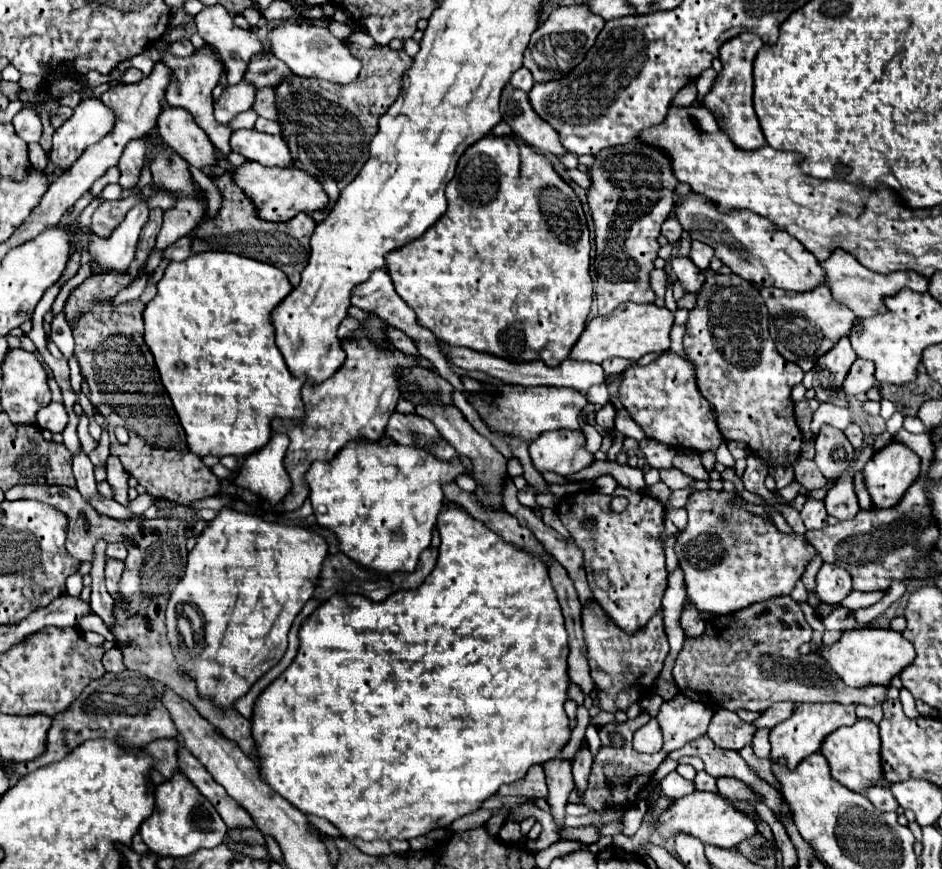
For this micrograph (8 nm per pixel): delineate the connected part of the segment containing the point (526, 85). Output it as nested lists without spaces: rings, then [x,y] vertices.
[[[525,66],[519,68],[519,70],[511,76],[511,86],[529,92],[529,88],[533,86],[533,76],[531,76],[531,72],[529,72]]]

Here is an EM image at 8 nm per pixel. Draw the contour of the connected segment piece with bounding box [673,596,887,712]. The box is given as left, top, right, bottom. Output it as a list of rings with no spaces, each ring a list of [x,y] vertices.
[[[781,596],[779,600],[767,600],[767,604],[755,604],[749,610],[739,610],[733,616],[733,630],[717,630],[711,624],[707,626],[705,634],[687,638],[673,668],[673,678],[675,684],[679,686],[679,692],[687,696],[689,700],[697,700],[709,706],[719,706],[725,710],[767,710],[775,702],[837,702],[837,704],[865,704],[865,706],[875,706],[881,704],[887,696],[887,688],[847,688],[845,684],[825,684],[825,680],[835,680],[841,682],[835,674],[831,674],[829,664],[815,652],[801,654],[799,646],[811,640],[811,626],[805,622],[803,612],[799,604],[789,598]]]

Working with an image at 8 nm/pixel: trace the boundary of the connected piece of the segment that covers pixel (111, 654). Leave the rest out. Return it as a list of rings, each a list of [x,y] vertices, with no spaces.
[[[119,648],[107,650],[107,654],[103,656],[103,666],[105,666],[107,672],[113,672],[113,674],[123,672],[125,666],[123,666],[123,654],[121,654],[121,650]]]

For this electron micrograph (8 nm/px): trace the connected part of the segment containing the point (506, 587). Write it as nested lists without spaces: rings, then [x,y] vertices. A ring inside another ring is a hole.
[[[455,506],[445,508],[439,514],[437,528],[441,534],[437,566],[417,590],[397,592],[385,602],[351,596],[351,604],[347,604],[347,608],[343,608],[343,596],[335,596],[335,600],[327,600],[327,604],[317,606],[299,630],[299,650],[295,660],[261,692],[253,708],[253,738],[257,742],[263,780],[301,812],[327,818],[349,840],[411,840],[431,832],[433,828],[445,828],[453,820],[479,810],[481,804],[499,790],[499,786],[521,780],[533,764],[545,764],[557,758],[571,734],[569,718],[563,708],[569,698],[567,630],[547,566],[539,556],[533,556],[523,548],[515,548],[515,544],[505,542],[479,520]]]

